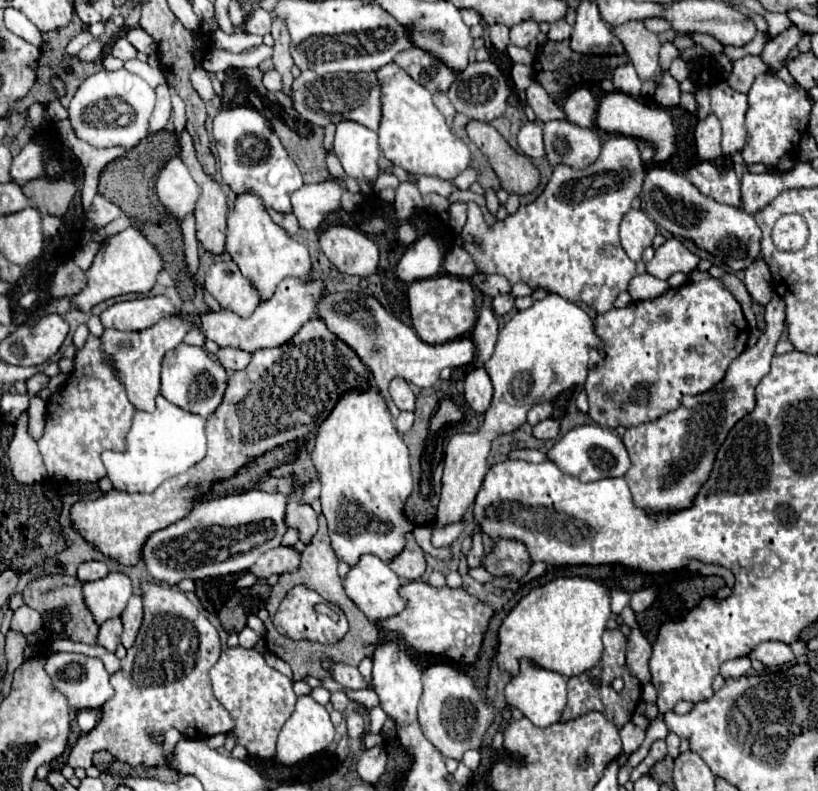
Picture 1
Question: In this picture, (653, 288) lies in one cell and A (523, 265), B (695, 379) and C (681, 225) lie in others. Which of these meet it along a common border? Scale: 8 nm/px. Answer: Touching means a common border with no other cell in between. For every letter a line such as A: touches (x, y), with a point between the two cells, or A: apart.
A: touches (629, 281)
B: touches (652, 297)
C: apart

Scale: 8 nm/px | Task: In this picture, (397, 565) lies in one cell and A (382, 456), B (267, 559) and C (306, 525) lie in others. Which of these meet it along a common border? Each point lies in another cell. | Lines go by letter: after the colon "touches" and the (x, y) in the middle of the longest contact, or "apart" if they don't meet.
A: touches (404, 549)
B: apart
C: apart

